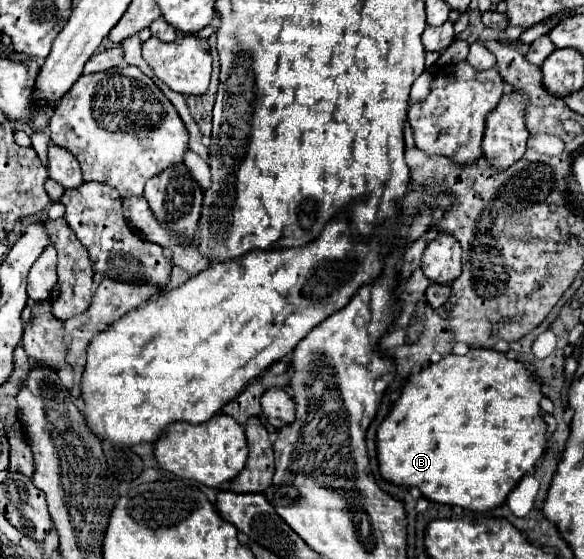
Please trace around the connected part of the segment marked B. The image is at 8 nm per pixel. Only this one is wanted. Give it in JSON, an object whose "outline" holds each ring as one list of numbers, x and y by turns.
{"outline":[[471,348,469,354,465,354,465,356,455,356,455,354,443,356,437,364,429,364,419,374,409,376,403,390,401,390,399,400,393,406,393,410,389,412,389,416,377,428,375,442,377,442,377,460,379,460,381,478,391,482,391,484,397,484,397,486,409,486,409,488,417,486,427,500,447,504,447,506,461,506,461,508,467,508,467,510,473,510,473,512,485,512,485,510,493,510,493,508,501,506,505,502,507,494,519,484,519,480,527,472,533,470,533,466,541,458,543,446,547,442,547,438,545,438,547,424,543,422,541,406,539,406,539,402,543,398,541,384,531,380,529,376,531,376,531,372,521,362,509,360,503,352,495,352,495,350,487,350,487,348,479,348,479,350]]}

